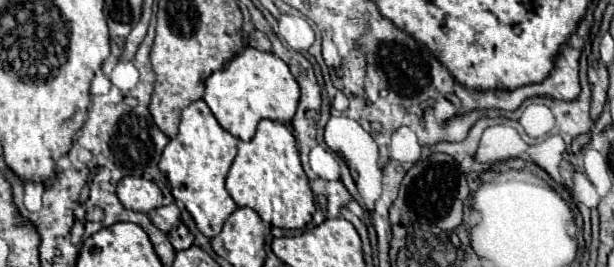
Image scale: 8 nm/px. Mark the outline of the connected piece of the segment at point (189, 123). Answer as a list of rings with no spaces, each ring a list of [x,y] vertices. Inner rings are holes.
[[[200,99],[182,111],[180,131],[170,139],[160,159],[160,171],[166,175],[174,199],[186,205],[198,229],[210,239],[222,231],[224,221],[238,207],[224,187],[224,179],[236,157],[236,145],[238,139],[220,127],[208,105]]]

